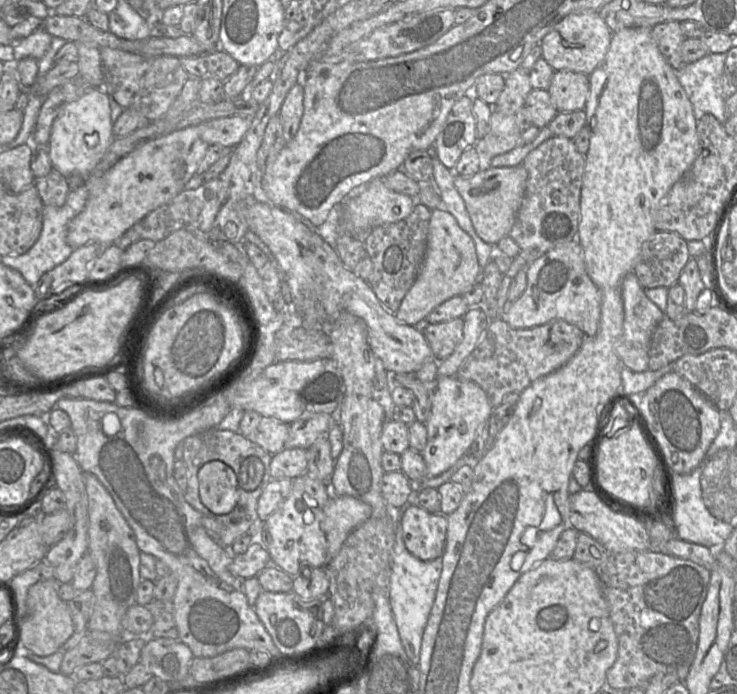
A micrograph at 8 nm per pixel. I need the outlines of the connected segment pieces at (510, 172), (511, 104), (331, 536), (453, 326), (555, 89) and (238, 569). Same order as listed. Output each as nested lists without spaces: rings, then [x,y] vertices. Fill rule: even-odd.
[[[523,165],[513,167],[483,167],[471,177],[455,175],[454,186],[464,200],[477,235],[487,244],[496,246],[510,234],[521,208],[528,173]]]
[[[519,67],[506,77],[505,87],[493,110],[504,115],[516,115],[531,91],[529,72]]]
[[[332,495],[321,522],[327,540],[328,561],[338,554],[348,535],[371,518],[371,514],[371,506],[354,497]]]
[[[454,318],[446,322],[429,324],[423,331],[437,361],[447,358],[463,338],[464,319]]]
[[[556,71],[548,92],[558,113],[583,110],[590,92],[589,76],[573,71]]]
[[[254,540],[245,553],[234,556],[229,570],[237,578],[248,579],[257,577],[270,564],[267,549],[259,540]]]

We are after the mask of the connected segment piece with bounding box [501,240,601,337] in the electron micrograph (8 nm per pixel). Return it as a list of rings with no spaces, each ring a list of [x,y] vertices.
[[[578,240],[557,246],[532,262],[526,269],[527,287],[502,315],[510,327],[529,329],[560,319],[578,327],[586,337],[595,336],[601,318],[601,293],[586,271]]]

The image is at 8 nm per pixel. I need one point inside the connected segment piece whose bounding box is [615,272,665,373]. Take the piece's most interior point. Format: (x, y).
(641, 316)

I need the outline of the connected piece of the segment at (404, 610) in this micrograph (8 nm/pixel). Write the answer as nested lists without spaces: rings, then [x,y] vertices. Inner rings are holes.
[[[471,453],[461,457],[456,464],[444,473],[433,477],[425,478],[420,483],[413,483],[414,489],[410,494],[407,503],[398,509],[391,509],[389,516],[394,523],[395,543],[393,549],[392,569],[390,575],[389,602],[396,622],[400,640],[405,652],[414,665],[418,665],[423,633],[434,604],[439,579],[442,572],[442,558],[431,561],[422,561],[413,556],[406,548],[402,537],[401,515],[410,505],[417,504],[416,499],[419,491],[425,488],[439,488],[450,481],[452,475],[462,466],[471,463]]]

